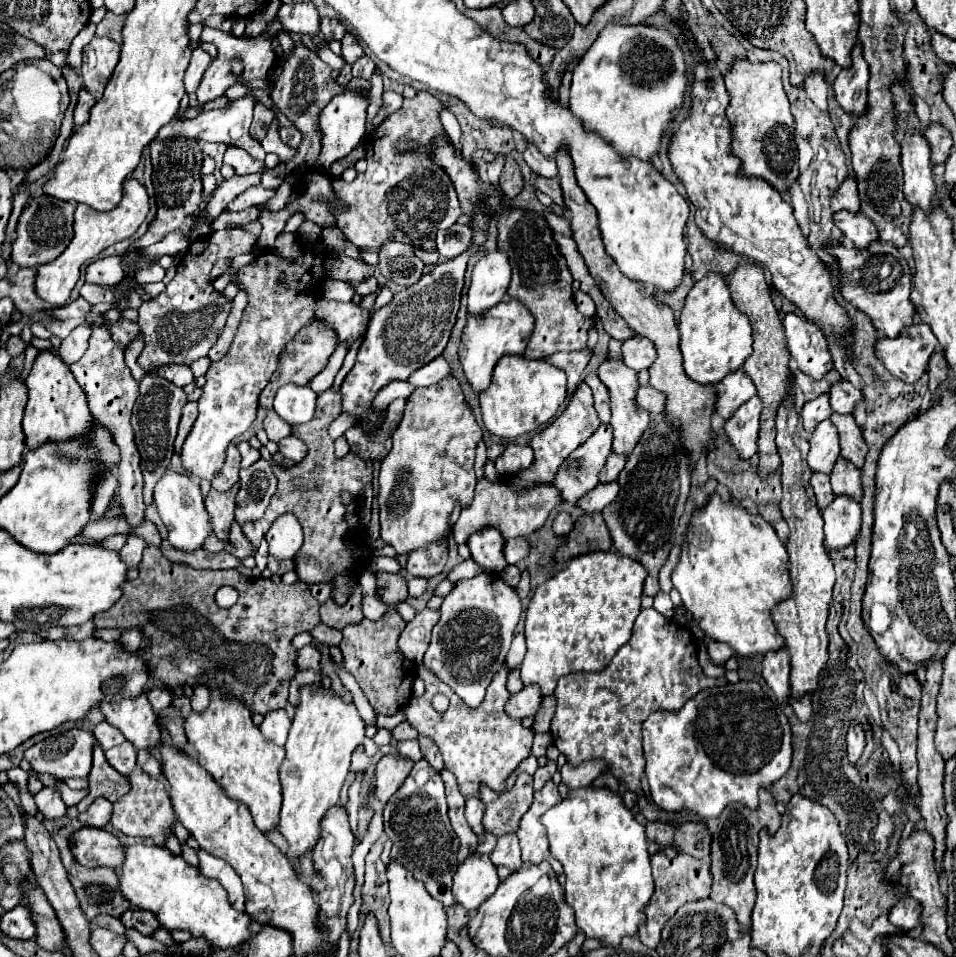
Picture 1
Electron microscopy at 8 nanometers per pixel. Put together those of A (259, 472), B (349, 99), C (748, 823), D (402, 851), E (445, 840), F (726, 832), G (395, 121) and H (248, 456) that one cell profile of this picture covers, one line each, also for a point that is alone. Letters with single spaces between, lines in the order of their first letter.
A
B
C F
D E
G
H

